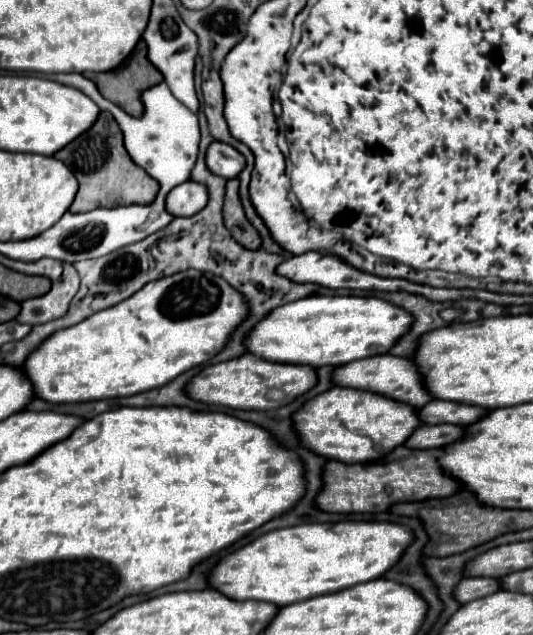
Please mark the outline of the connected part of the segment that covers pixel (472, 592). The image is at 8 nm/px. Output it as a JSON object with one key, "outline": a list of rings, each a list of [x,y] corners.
{"outline":[[[468,577],[468,579],[460,581],[460,585],[454,591],[454,597],[460,603],[470,603],[478,597],[486,597],[486,595],[496,593],[500,589],[502,589],[500,579],[494,579],[494,577]]]}

